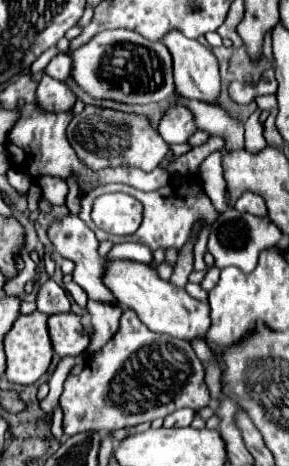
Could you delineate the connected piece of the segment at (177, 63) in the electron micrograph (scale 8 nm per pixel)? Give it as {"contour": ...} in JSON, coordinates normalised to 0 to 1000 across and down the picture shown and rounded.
{"contour":[[[595,64],[567,77],[567,94],[588,107],[595,129],[602,129],[609,197],[630,202],[637,210],[657,210],[657,215],[692,215],[692,219],[740,223],[761,206],[761,159],[754,159],[747,120],[727,112],[727,103],[699,99],[685,86],[657,86],[657,82],[630,77],[609,64]]]}

